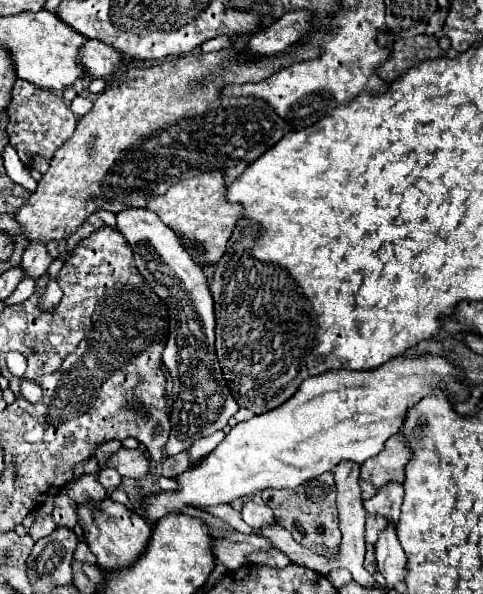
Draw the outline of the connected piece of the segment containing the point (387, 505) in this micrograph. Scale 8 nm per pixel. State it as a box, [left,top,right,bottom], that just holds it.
[364,484,404,522]

